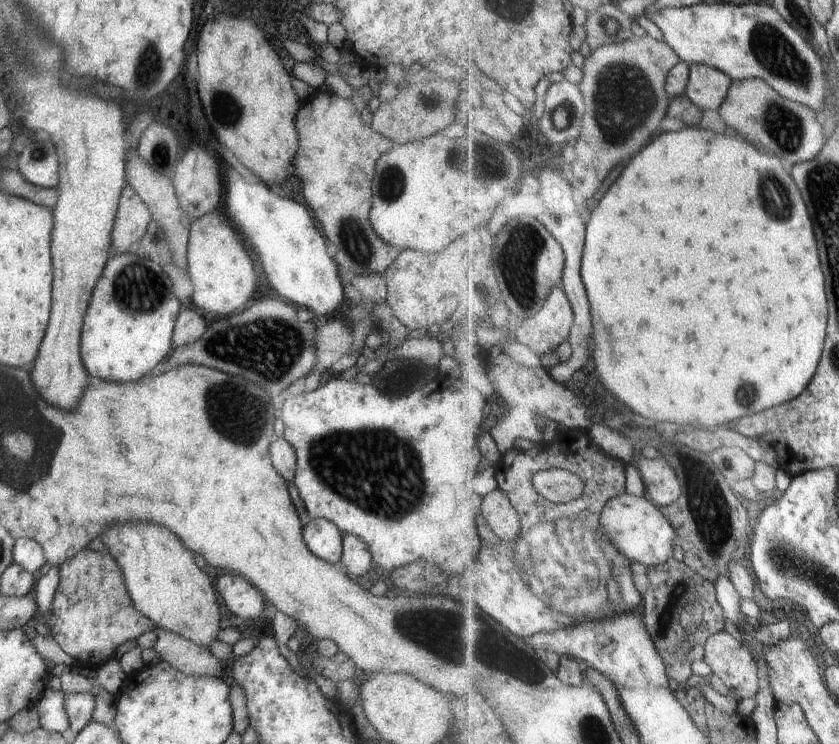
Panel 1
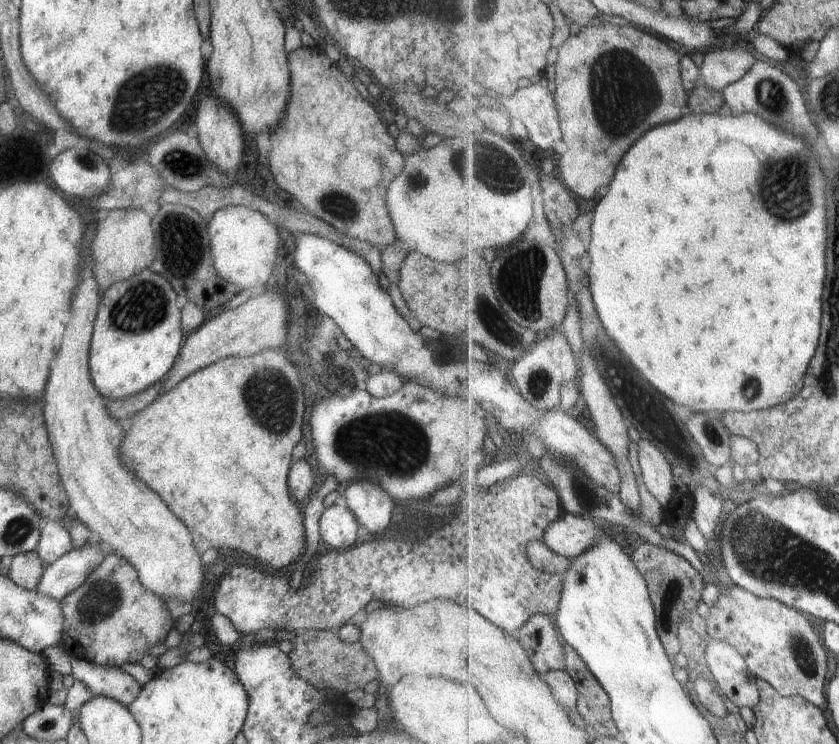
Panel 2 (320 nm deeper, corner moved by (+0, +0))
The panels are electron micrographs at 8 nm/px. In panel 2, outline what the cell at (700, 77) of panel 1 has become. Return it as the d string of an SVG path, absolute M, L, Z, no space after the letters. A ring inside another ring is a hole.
M742 47L715 49L704 55L701 81L712 89L722 91L741 80L754 67L755 61L753 54Z

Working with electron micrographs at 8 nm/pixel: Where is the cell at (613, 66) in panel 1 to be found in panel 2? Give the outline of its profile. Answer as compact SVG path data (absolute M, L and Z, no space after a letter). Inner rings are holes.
M607 22L585 27L559 48L554 95L567 150L558 156L556 170L576 195L597 197L597 190L611 184L627 150L645 132L685 115L689 92L682 79L681 54L645 30Z

